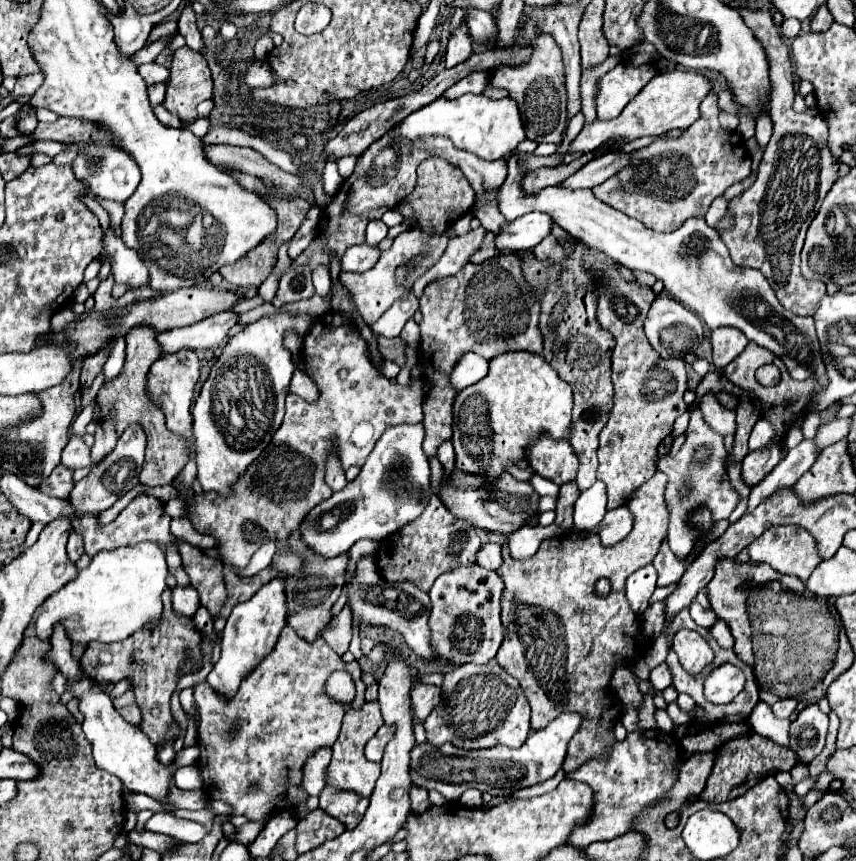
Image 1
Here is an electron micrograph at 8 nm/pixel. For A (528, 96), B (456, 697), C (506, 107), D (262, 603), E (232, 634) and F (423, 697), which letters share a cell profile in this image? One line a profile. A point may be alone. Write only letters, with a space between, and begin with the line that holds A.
A
B
C
D E
F

